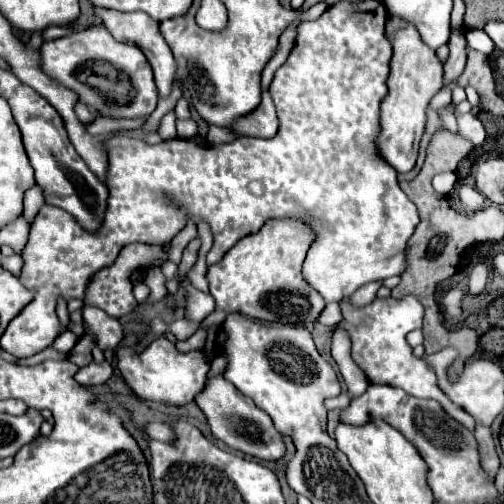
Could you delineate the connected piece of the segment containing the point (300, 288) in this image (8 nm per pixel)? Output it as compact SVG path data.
M280 219L268 221L258 233L252 233L240 239L218 265L208 267L210 295L216 302L215 311L207 316L201 328L185 341L177 341L176 348L181 353L204 349L210 326L221 324L232 311L248 315L262 321L280 321L280 323L314 323L320 311L324 309L324 299L302 279L302 261L314 233L300 221Z

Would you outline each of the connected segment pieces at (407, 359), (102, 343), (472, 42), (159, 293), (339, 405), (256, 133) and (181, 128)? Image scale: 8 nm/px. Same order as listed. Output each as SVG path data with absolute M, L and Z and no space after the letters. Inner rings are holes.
M406 295L402 299L376 297L372 303L368 303L364 307L356 307L350 303L350 299L342 299L340 309L342 309L342 321L338 325L334 325L334 329L342 329L350 335L352 359L366 373L366 378L372 385L394 385L414 397L434 399L446 409L446 413L450 417L454 417L458 423L466 425L466 429L474 431L476 421L464 409L456 407L440 391L434 371L426 365L424 359L416 359L412 355L412 347L406 343L406 335L410 331L422 327L424 307L414 295Z
M84 305L82 319L88 325L88 329L96 335L96 343L98 343L100 351L118 347L118 343L122 339L122 327L116 319L108 317L102 309L96 309L90 305Z
M472 29L466 31L466 41L468 41L470 47L474 47L474 49L486 53L486 55L490 55L496 49L494 43L492 43L492 39L484 31L472 31Z
M152 267L147 269L147 275L144 279L144 283L150 288L150 295L144 303L154 303L162 300L166 294L167 280L164 277L160 267Z
M348 392L342 393L337 397L326 399L324 404L327 410L344 410L351 402L351 397Z
M268 91L262 93L262 105L258 105L258 109L250 113L250 117L242 117L238 125L230 125L230 129L246 137L262 137L262 139L274 137L278 131L278 119Z
M179 120L176 122L177 135L182 138L189 138L198 134L198 125L193 120Z

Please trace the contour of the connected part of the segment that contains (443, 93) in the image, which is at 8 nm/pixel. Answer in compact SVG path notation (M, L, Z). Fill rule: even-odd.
M456 83L442 88L430 101L428 109L438 110L447 106L452 101L452 90Z

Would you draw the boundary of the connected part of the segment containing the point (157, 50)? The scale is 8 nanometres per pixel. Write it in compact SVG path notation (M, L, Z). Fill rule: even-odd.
M94 5L94 11L96 15L102 19L102 23L106 25L106 29L112 33L114 39L118 41L124 41L124 43L134 43L142 49L142 53L146 55L148 63L152 65L152 71L154 71L154 79L156 79L156 85L158 85L158 91L160 95L168 95L172 91L172 79L174 79L174 73L176 73L176 61L172 57L172 51L168 47L168 43L164 41L160 29L158 29L158 21L154 21L150 15L142 13L142 11L134 11L134 13L118 13L118 11L112 11L112 9L102 9L102 7L96 7Z

